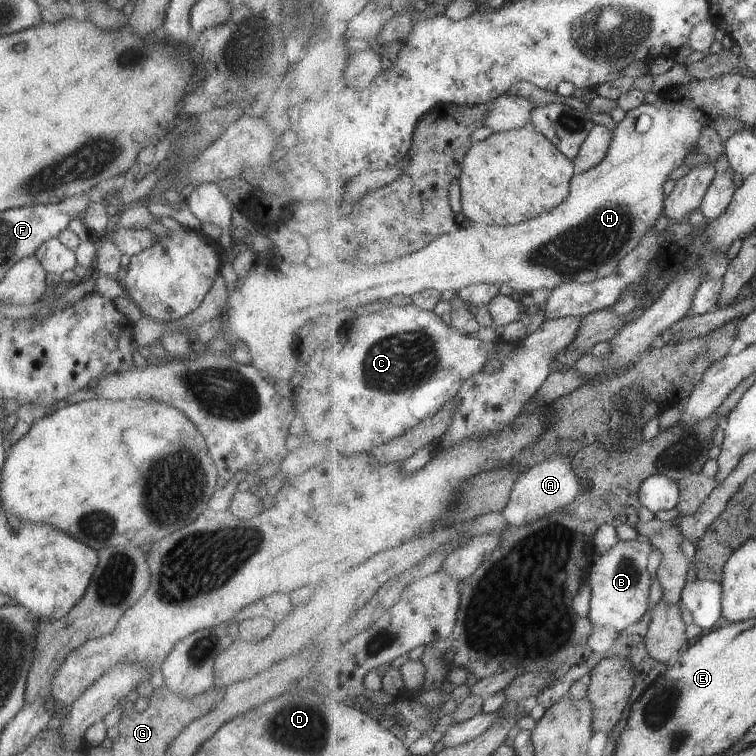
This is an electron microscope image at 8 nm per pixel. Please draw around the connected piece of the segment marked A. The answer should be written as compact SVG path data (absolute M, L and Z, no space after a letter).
M555 454L555 456L547 458L545 462L530 467L515 482L511 502L505 510L502 510L509 525L527 526L527 524L533 524L545 515L569 506L577 498L581 485L575 472L573 472L571 461L567 462L567 457L565 454Z

